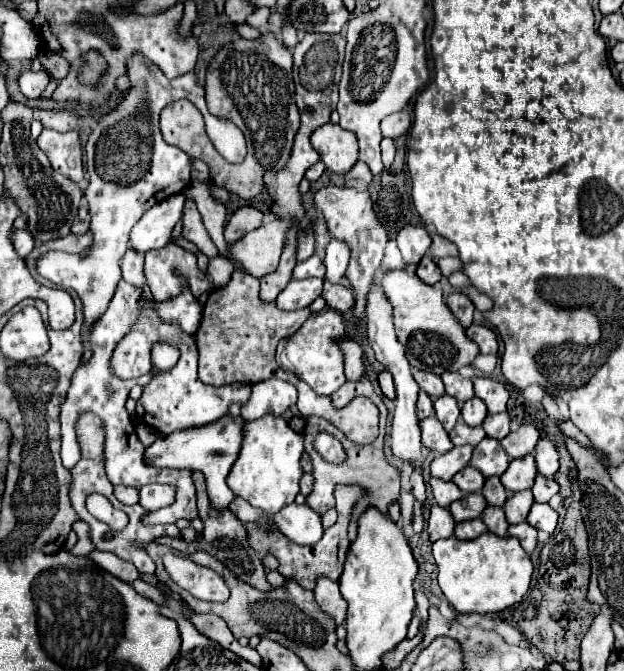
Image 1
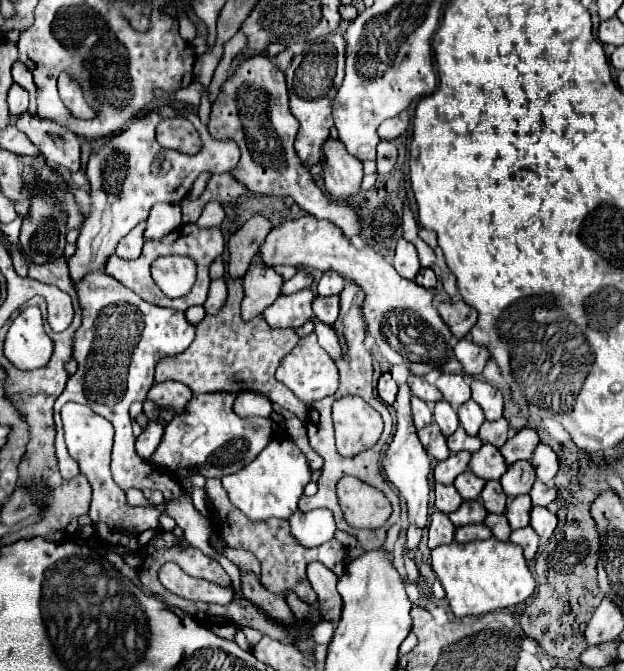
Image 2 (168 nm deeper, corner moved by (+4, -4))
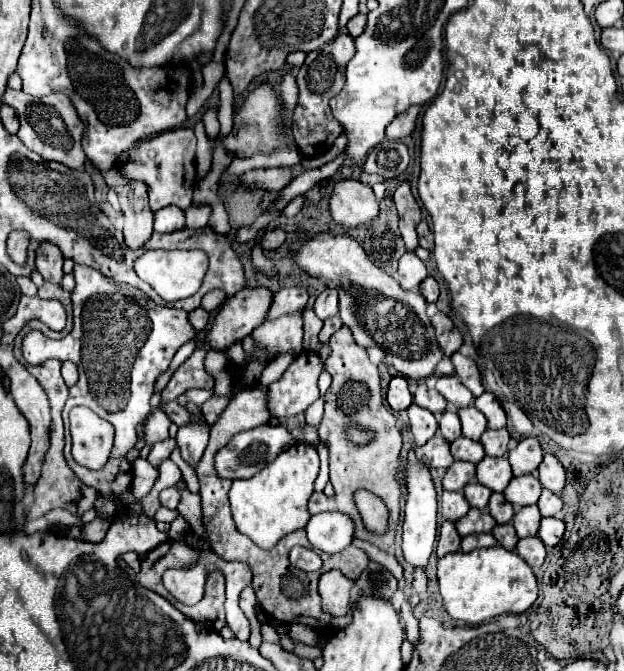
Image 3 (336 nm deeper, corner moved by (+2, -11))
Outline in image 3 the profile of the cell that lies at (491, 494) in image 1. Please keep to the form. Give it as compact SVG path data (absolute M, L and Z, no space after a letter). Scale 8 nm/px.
M497 492L489 500L489 512L491 512L491 516L495 518L497 524L507 524L513 518L513 514L515 514L511 504L505 500L505 496L497 494Z

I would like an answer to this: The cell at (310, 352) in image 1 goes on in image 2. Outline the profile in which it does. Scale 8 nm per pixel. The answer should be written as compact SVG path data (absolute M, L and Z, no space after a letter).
M309 333L299 339L299 343L295 345L295 349L291 349L289 355L283 357L283 361L277 369L277 381L285 383L293 393L297 393L297 397L301 401L305 401L309 405L309 403L329 397L331 393L337 391L339 371L335 367L335 363L331 361L331 357L327 357L327 353L319 347L315 333Z

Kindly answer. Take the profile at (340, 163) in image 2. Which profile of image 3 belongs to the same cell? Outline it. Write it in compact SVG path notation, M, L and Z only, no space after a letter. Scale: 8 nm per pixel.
M339 180L331 194L331 216L347 228L365 226L379 216L379 200L371 186L359 180Z

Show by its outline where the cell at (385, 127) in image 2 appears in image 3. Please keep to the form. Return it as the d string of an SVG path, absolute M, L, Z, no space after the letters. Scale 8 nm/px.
M411 106L411 108L407 108L405 112L401 112L401 114L385 128L387 138L393 138L393 140L407 138L407 136L415 130L415 122L417 122L419 112L421 112L421 106Z

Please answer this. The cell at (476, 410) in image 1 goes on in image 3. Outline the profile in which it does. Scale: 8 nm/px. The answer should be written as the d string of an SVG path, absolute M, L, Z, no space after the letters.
M475 406L461 408L457 414L459 414L459 420L463 424L463 436L467 436L471 440L479 440L479 436L487 430L485 416Z

